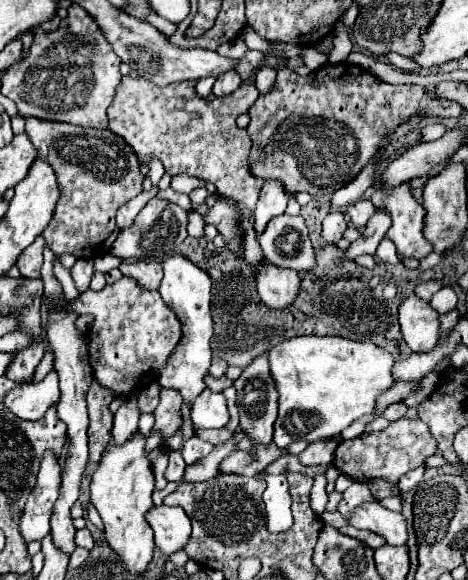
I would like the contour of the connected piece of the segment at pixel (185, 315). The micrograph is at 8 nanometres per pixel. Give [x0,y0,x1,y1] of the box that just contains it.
[158,254,214,402]

